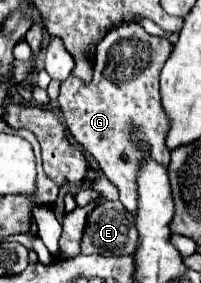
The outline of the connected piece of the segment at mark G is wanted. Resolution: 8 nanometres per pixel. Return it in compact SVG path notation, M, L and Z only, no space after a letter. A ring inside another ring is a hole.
M123 24L111 30L101 40L101 46L97 46L93 82L83 84L75 76L69 76L61 84L61 92L57 98L59 108L69 126L69 132L99 162L99 168L117 186L121 204L131 214L137 214L137 146L133 146L133 130L137 130L139 136L145 138L145 142L149 142L149 154L153 154L153 158L157 158L161 166L169 164L167 146L165 146L165 134L169 132L169 116L165 116L165 108L161 106L159 72L163 70L171 50L173 50L173 44L167 38L151 36L137 24L127 24L127 26Z

